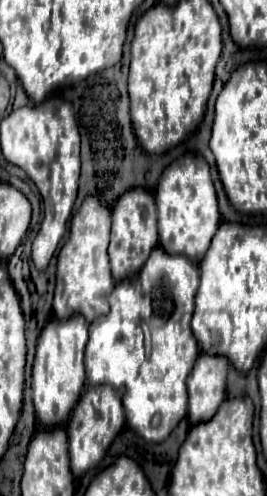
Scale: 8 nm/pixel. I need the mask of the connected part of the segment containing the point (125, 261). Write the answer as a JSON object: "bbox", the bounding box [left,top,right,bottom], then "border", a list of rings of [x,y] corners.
{"bbox":[108,188,158,282],"border":[[[132,188],[124,192],[112,208],[112,240],[108,254],[110,254],[110,268],[114,280],[118,282],[138,272],[138,268],[142,268],[142,264],[148,260],[148,254],[154,246],[158,246],[154,196],[144,188]]]}

